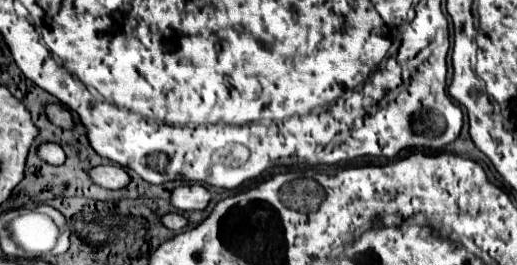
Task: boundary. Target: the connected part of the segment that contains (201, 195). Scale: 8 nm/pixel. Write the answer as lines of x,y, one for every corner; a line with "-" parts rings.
193,183
193,185
173,189
171,203
179,211
203,211
211,203
211,193
203,185

